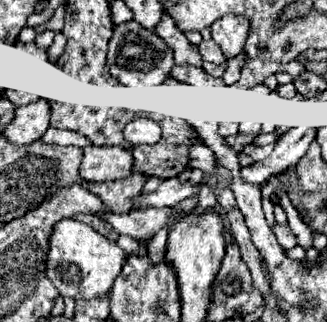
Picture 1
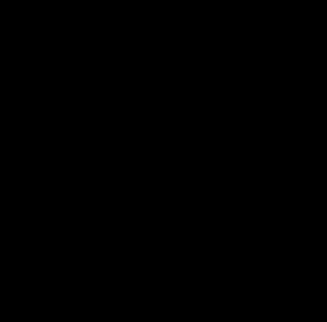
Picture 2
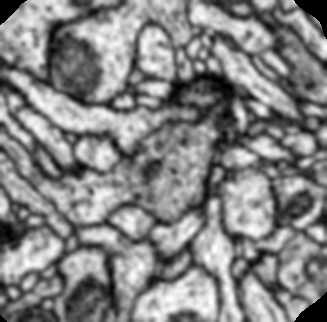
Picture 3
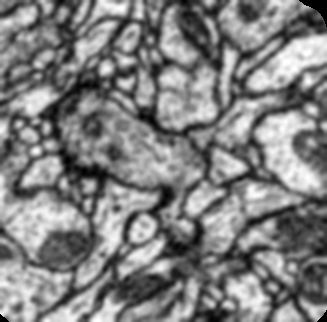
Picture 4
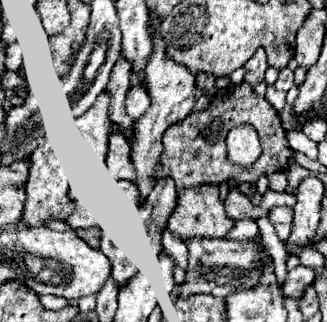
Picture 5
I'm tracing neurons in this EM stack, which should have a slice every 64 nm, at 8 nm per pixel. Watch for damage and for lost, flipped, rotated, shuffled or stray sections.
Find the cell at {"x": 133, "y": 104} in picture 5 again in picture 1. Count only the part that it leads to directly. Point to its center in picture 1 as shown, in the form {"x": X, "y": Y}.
{"x": 137, "y": 57}

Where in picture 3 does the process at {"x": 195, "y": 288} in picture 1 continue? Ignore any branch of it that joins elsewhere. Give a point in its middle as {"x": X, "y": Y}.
{"x": 249, "y": 205}

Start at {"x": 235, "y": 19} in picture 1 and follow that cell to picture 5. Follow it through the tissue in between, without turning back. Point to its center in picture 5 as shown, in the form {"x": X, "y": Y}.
{"x": 254, "y": 71}

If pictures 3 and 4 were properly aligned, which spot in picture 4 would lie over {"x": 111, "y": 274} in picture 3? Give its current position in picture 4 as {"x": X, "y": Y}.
{"x": 258, "y": 210}

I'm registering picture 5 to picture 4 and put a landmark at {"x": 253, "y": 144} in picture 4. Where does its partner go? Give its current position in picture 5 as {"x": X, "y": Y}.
{"x": 98, "y": 245}

